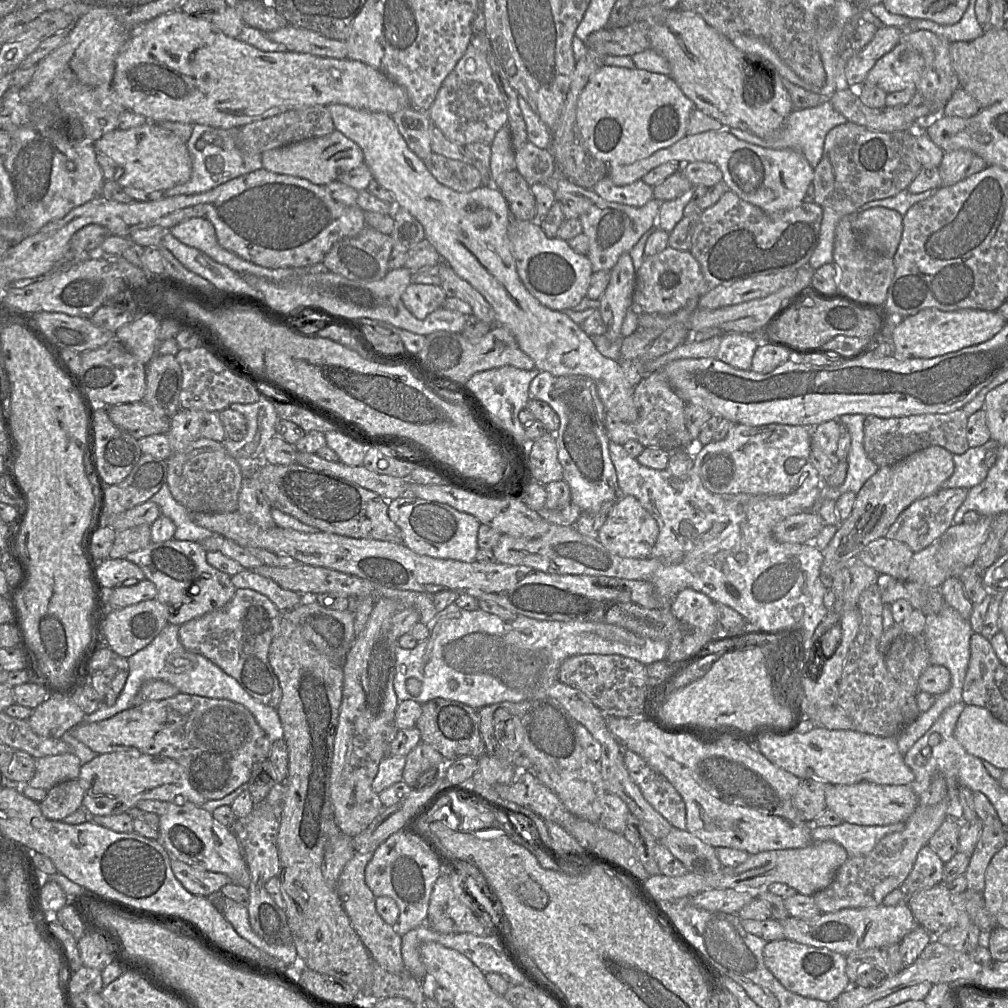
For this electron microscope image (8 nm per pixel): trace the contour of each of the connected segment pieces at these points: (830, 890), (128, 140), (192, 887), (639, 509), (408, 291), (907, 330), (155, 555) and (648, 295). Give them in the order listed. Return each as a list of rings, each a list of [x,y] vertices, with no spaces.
[[[948,796],[932,806],[918,804],[905,821],[905,828],[902,831],[882,838],[865,856],[848,857],[837,870],[832,883],[813,895],[813,900],[821,913],[881,905],[885,896],[904,882],[914,866],[919,851],[928,845],[930,838],[946,820],[948,805]]]
[[[146,123],[126,130],[118,127],[95,142],[95,149],[115,163],[115,181],[122,187],[143,190],[168,190],[187,182],[192,174],[192,159],[185,141],[157,123]]]
[[[171,857],[171,868],[181,884],[196,895],[209,896],[219,892],[223,886],[233,883],[226,874],[197,868],[175,857]]]
[[[621,496],[614,502],[598,531],[597,539],[611,553],[623,557],[643,559],[650,556],[659,534],[656,520],[633,496]]]
[[[417,283],[409,284],[401,296],[404,306],[420,320],[442,307],[446,298],[440,285]]]
[[[935,308],[923,309],[914,315],[899,317],[896,324],[891,325],[891,338],[895,346],[893,357],[899,360],[930,359],[956,352],[991,339],[1005,323],[1005,319],[997,310],[962,309],[947,312]]]
[[[171,539],[150,543],[142,550],[127,554],[126,559],[140,567],[145,578],[155,584],[155,599],[164,610],[167,623],[181,626],[225,606],[235,594],[231,576],[211,566],[206,553],[198,542]]]
[[[666,247],[659,254],[645,257],[636,271],[633,302],[645,313],[670,315],[685,307],[688,300],[699,294],[703,275],[698,261],[690,251],[680,251]]]

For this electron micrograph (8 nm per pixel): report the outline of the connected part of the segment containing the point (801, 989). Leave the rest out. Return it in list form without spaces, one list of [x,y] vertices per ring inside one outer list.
[[[791,940],[768,942],[763,949],[765,966],[789,991],[803,997],[833,1003],[850,986],[846,974],[846,956]]]

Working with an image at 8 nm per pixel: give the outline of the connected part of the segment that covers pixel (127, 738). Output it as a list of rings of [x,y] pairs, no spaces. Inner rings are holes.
[[[186,693],[133,706],[103,721],[80,723],[70,731],[78,741],[97,754],[139,751],[174,759],[184,768],[191,785],[207,801],[224,798],[242,784],[248,783],[254,765],[269,758],[272,743],[252,713],[243,705],[226,699]]]

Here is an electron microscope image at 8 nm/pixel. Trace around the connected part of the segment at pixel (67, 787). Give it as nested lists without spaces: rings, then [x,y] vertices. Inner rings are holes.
[[[78,779],[55,785],[47,791],[46,798],[39,803],[43,815],[56,821],[62,821],[82,806],[84,790]]]

